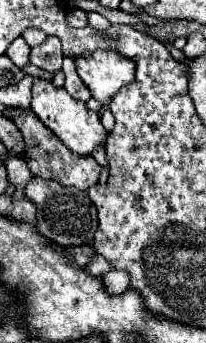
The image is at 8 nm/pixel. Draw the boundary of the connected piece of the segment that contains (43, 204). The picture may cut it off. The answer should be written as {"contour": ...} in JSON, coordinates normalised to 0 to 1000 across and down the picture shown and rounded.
{"contour":[[[160,516],[121,545],[121,574],[180,603],[180,668],[218,697],[296,720],[451,708],[451,685],[471,668],[471,615],[413,557],[306,545],[277,528]]]}

